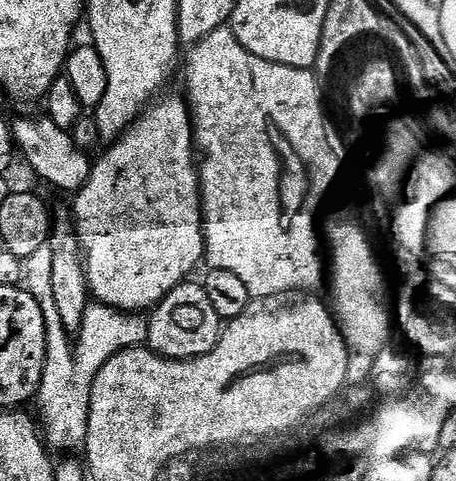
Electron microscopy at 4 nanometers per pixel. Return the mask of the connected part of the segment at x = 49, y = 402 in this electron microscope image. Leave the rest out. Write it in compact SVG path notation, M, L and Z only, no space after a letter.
M46 290L34 292L34 297L43 307L45 317L45 333L47 334L47 360L41 373L41 385L37 396L39 403L38 422L48 448L59 453L67 453L70 447L84 442L87 437L87 418L89 417L89 401L91 400L91 382L103 368L105 361L112 355L121 353L130 347L138 347L147 343L148 320L139 313L118 311L105 307L101 303L92 302L85 309L83 328L77 333L79 344L75 347L75 355L71 352L69 332L61 325L61 317Z

